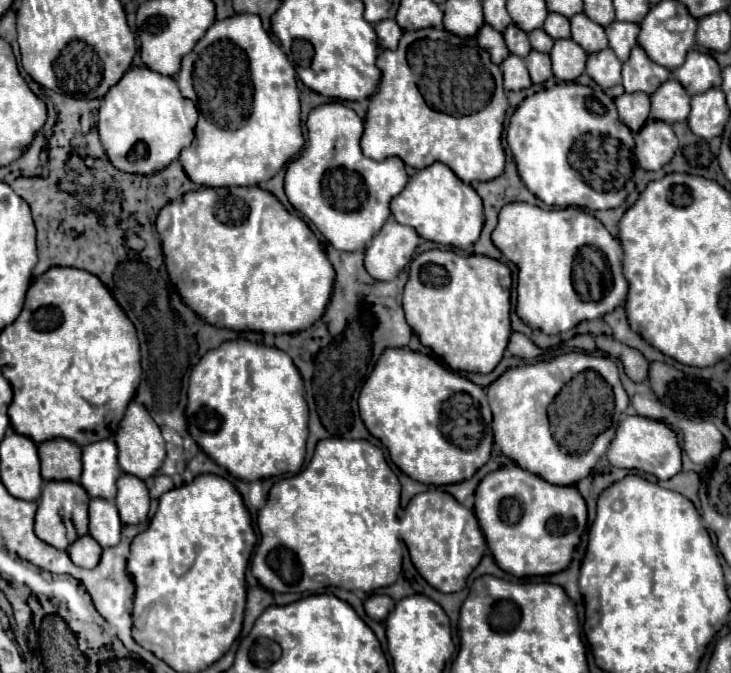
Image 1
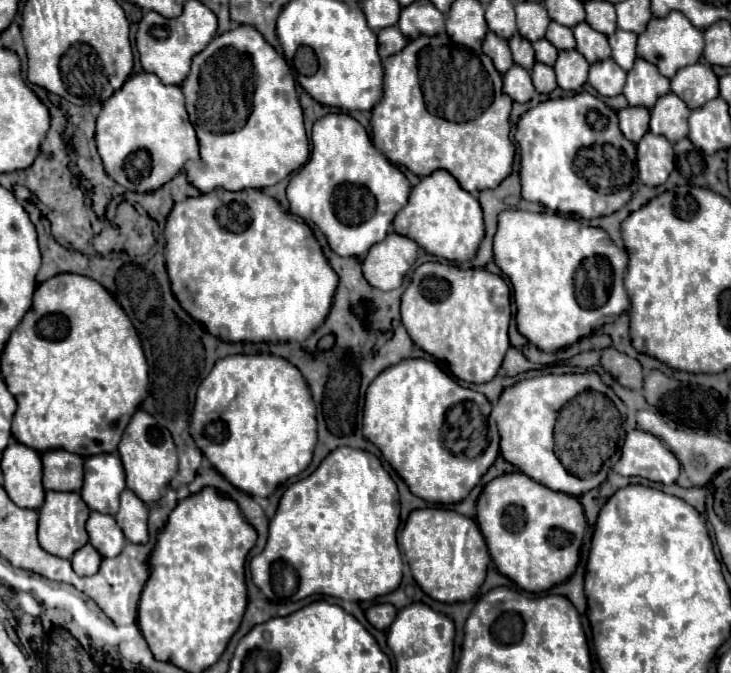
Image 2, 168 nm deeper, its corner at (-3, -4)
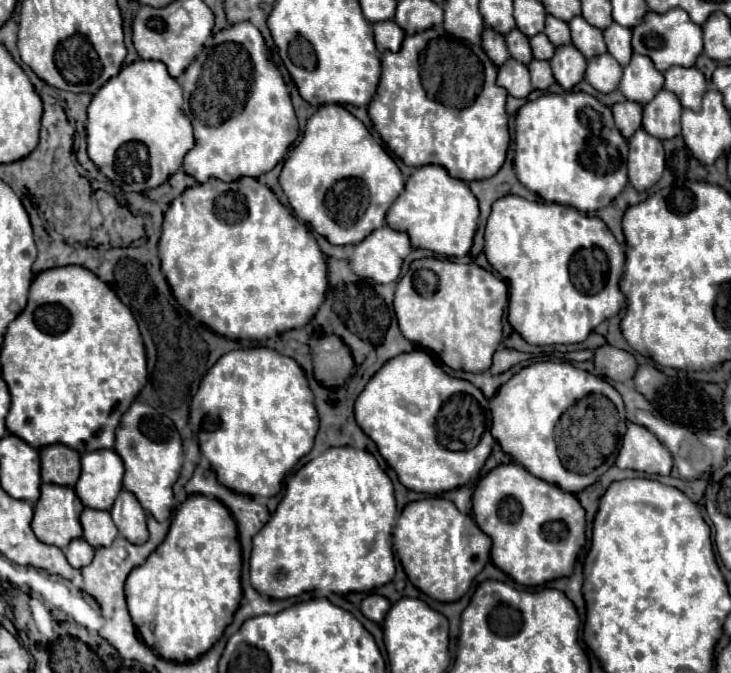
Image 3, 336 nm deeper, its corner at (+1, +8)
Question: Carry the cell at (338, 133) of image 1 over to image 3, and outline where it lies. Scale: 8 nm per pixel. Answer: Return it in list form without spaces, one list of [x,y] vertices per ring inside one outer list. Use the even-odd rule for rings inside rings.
[[[341,104],[321,106],[305,126],[305,134],[301,142],[289,152],[279,184],[289,198],[289,204],[297,218],[311,224],[315,232],[325,236],[335,246],[359,244],[365,240],[375,228],[385,224],[385,214],[393,200],[403,192],[403,174],[393,158],[383,150],[383,146],[369,134],[361,120],[357,120],[347,108]]]

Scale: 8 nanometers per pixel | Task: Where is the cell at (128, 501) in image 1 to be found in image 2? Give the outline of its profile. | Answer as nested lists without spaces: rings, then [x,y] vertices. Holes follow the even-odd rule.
[[[125,490],[121,494],[121,508],[115,516],[119,528],[123,530],[127,542],[131,544],[147,544],[149,532],[147,532],[147,504],[141,502],[131,490]]]

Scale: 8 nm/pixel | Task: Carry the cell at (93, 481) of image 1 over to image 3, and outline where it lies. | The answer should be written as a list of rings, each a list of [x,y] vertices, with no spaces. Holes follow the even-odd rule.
[[[95,450],[81,454],[81,472],[75,492],[81,502],[95,510],[111,510],[123,478],[123,460],[111,450]]]

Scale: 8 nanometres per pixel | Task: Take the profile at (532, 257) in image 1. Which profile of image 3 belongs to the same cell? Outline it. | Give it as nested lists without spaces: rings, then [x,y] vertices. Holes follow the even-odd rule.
[[[519,196],[499,198],[493,204],[493,212],[487,220],[485,256],[489,264],[507,280],[509,284],[509,312],[507,312],[509,324],[529,344],[545,346],[545,344],[583,342],[595,326],[599,326],[605,318],[615,316],[625,304],[625,296],[619,290],[619,278],[623,274],[623,264],[625,264],[623,246],[615,240],[615,236],[611,234],[611,230],[601,218],[589,218],[577,208],[553,204],[553,202],[529,202]],[[579,246],[599,246],[607,254],[611,270],[609,270],[609,280],[599,294],[593,294],[593,296],[577,294],[575,286],[571,284],[569,263]]]

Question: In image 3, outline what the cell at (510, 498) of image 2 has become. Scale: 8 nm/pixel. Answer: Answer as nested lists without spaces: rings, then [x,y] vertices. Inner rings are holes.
[[[501,464],[477,482],[473,518],[493,540],[493,564],[523,586],[569,576],[577,550],[585,544],[585,510],[575,494],[531,476],[519,464]]]

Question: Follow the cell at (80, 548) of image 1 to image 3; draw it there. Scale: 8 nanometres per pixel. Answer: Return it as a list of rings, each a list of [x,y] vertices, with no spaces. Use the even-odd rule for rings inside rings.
[[[75,538],[75,540],[71,540],[71,544],[63,552],[73,568],[83,568],[93,560],[95,548],[91,548],[91,544],[87,544],[87,540]]]

